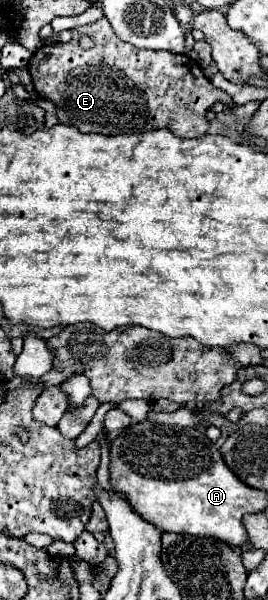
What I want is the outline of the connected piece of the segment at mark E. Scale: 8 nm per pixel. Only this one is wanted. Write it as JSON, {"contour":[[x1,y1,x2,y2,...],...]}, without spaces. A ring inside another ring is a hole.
{"contour":[[106,17,74,27,70,33,70,43,42,45,28,63,36,93,56,105,56,117,62,125,102,135,144,133,168,127,174,135,188,139,206,135,206,113,214,103,232,105,232,99,210,83,196,61,172,51,136,49,116,37],[82,33,94,37,94,47,88,51,78,45,78,35]]}

